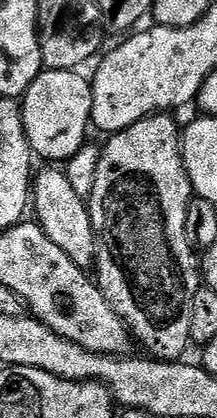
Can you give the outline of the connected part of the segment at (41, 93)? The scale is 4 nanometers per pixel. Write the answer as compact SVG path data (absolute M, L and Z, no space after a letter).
M47 69L31 81L23 93L23 105L18 110L22 122L23 138L27 148L39 157L48 157L48 162L63 163L83 145L83 136L89 130L91 112L91 86L88 78L75 69Z

